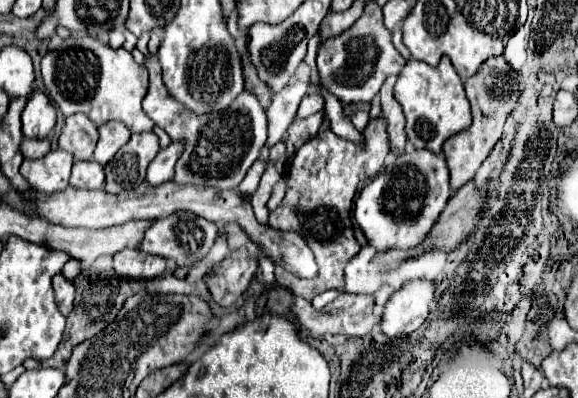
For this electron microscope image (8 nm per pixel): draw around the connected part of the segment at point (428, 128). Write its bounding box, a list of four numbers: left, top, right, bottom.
[395,56,471,152]

